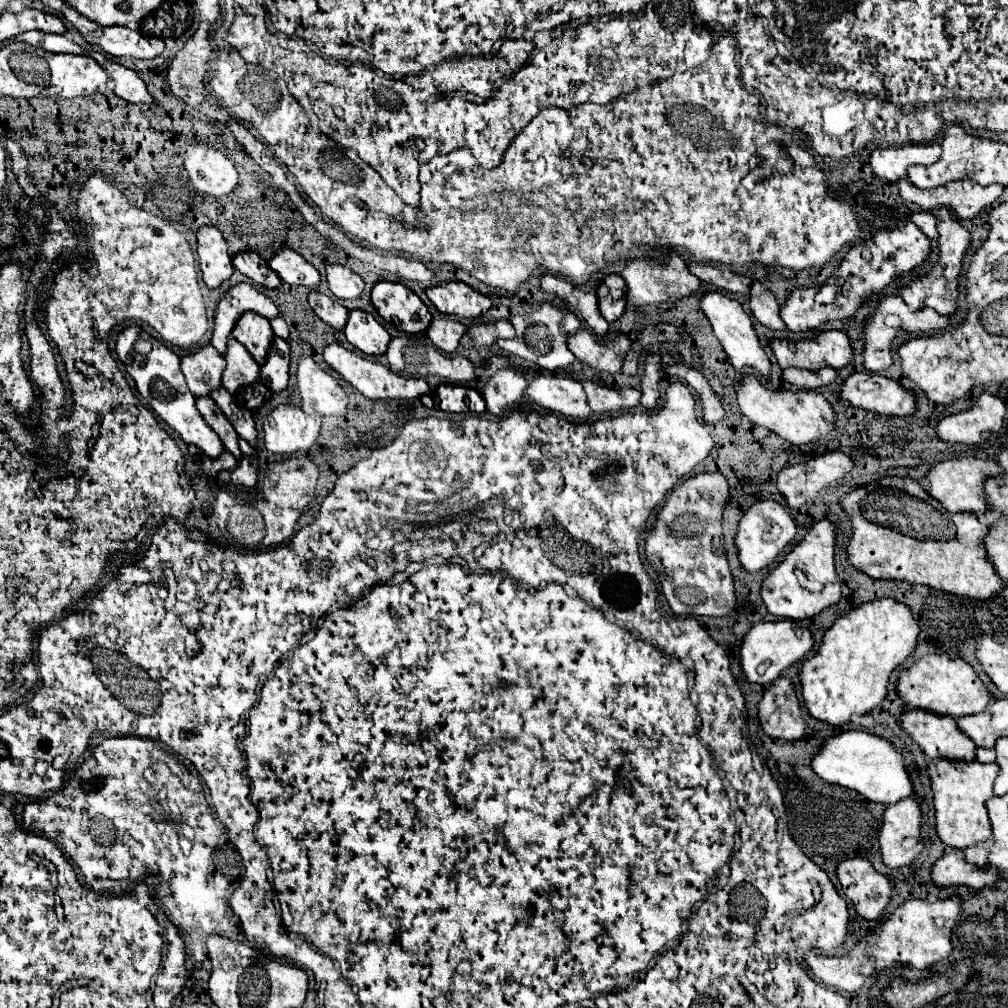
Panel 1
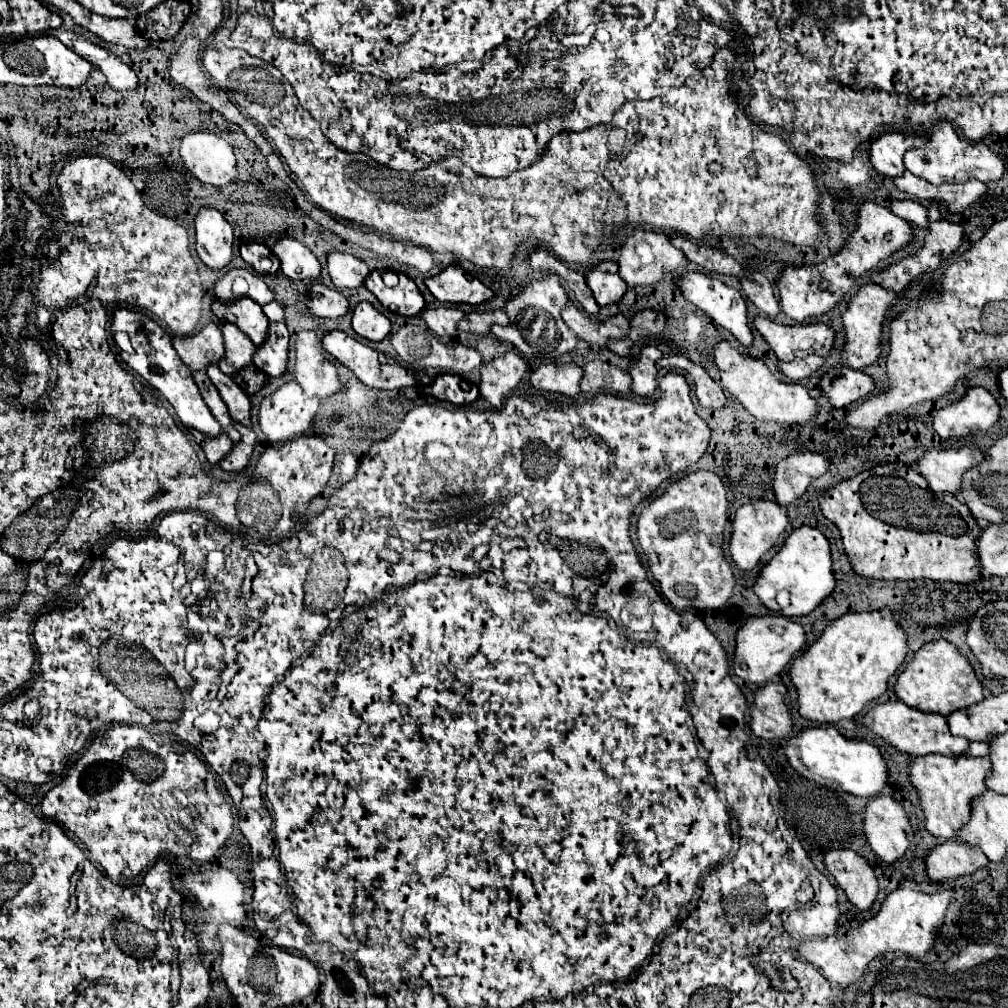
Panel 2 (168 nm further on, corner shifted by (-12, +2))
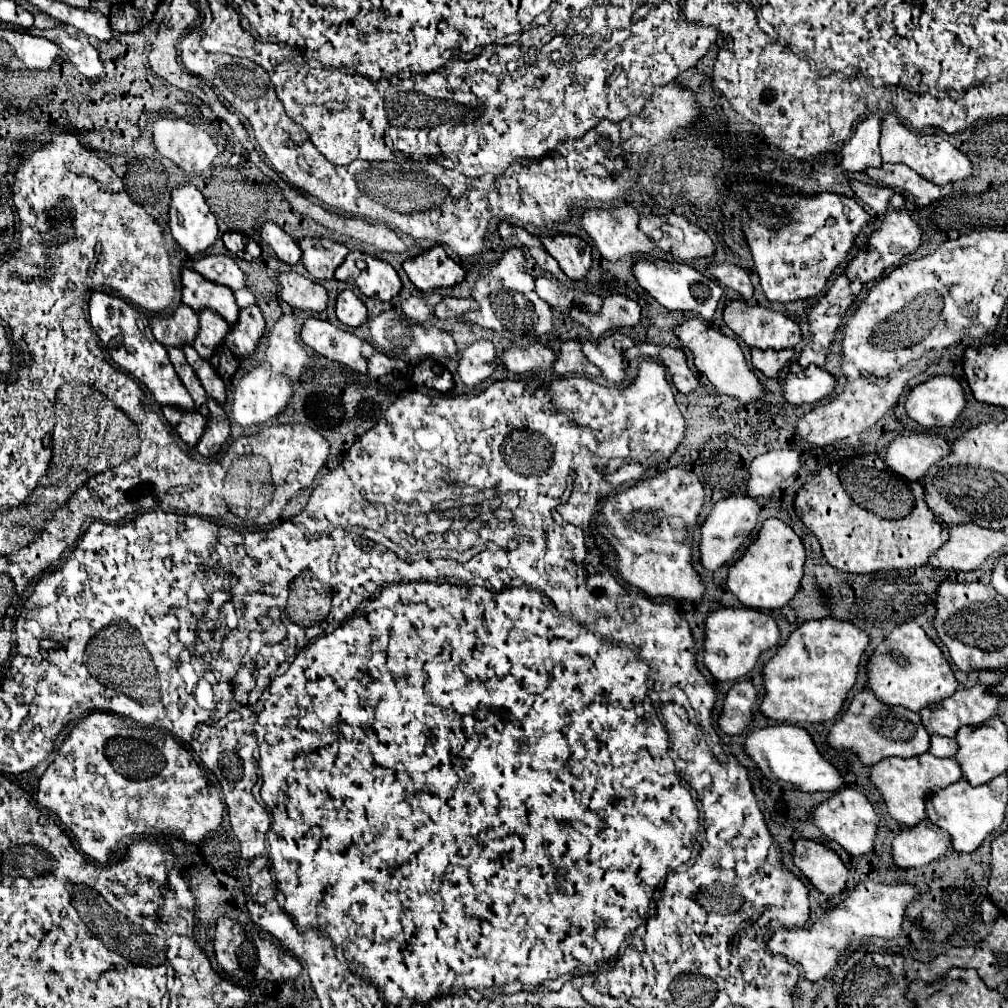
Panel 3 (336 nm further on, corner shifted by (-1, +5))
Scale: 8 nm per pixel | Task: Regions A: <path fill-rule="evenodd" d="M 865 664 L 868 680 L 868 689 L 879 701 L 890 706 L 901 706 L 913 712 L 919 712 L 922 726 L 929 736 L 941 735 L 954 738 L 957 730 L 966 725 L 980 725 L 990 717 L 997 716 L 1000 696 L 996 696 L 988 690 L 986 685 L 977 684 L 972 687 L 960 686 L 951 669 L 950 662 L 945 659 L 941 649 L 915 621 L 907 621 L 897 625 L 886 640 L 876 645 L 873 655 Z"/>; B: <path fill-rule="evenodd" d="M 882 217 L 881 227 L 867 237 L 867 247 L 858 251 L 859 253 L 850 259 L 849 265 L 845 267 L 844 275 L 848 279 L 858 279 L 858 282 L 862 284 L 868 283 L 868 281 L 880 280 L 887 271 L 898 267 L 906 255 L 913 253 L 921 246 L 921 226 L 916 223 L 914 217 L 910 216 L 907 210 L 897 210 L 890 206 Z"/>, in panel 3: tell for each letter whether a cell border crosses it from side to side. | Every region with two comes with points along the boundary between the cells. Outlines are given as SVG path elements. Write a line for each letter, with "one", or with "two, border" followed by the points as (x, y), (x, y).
A: two, border (959, 685), (949, 696), (946, 696), (939, 702), (924, 706), (917, 711)
B: one

